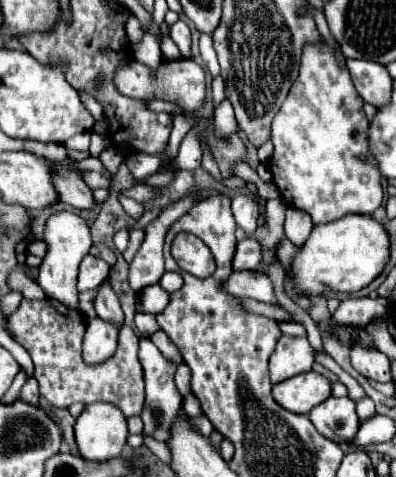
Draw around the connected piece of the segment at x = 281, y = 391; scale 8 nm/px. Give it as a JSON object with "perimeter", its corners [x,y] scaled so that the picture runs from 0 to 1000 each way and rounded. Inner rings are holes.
{"perimeter":[[[770,780],[689,805],[684,818],[689,839],[730,864],[745,868],[780,868],[790,851],[821,843],[836,830],[836,805],[821,788],[801,780]]]}

